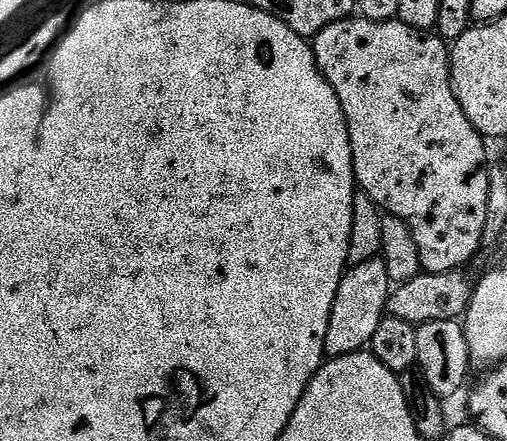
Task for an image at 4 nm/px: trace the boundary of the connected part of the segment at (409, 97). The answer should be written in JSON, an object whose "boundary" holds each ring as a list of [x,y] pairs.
{"boundary":[[[349,17],[332,23],[326,29],[319,31],[315,37],[311,40],[312,52],[316,58],[316,67],[326,77],[326,81],[334,89],[334,93],[338,93],[338,101],[342,105],[342,113],[346,117],[346,125],[348,126],[348,132],[350,133],[350,145],[352,146],[352,160],[354,161],[354,173],[356,174],[356,182],[359,190],[363,194],[368,195],[376,202],[377,207],[381,212],[398,217],[402,221],[406,221],[406,225],[410,225],[410,233],[414,233],[414,241],[418,241],[418,257],[420,258],[420,266],[427,273],[446,273],[447,271],[459,271],[472,259],[472,255],[476,255],[479,251],[482,251],[482,244],[484,241],[484,230],[486,229],[486,209],[488,208],[488,168],[484,161],[484,136],[479,135],[474,129],[474,125],[470,125],[470,121],[466,117],[466,113],[462,113],[462,105],[458,101],[456,96],[456,90],[452,87],[452,60],[450,58],[450,47],[445,40],[441,39],[439,34],[425,33],[414,29],[410,25],[401,23],[399,21],[393,21],[390,23],[379,23],[378,21],[370,21],[363,17]]]}

